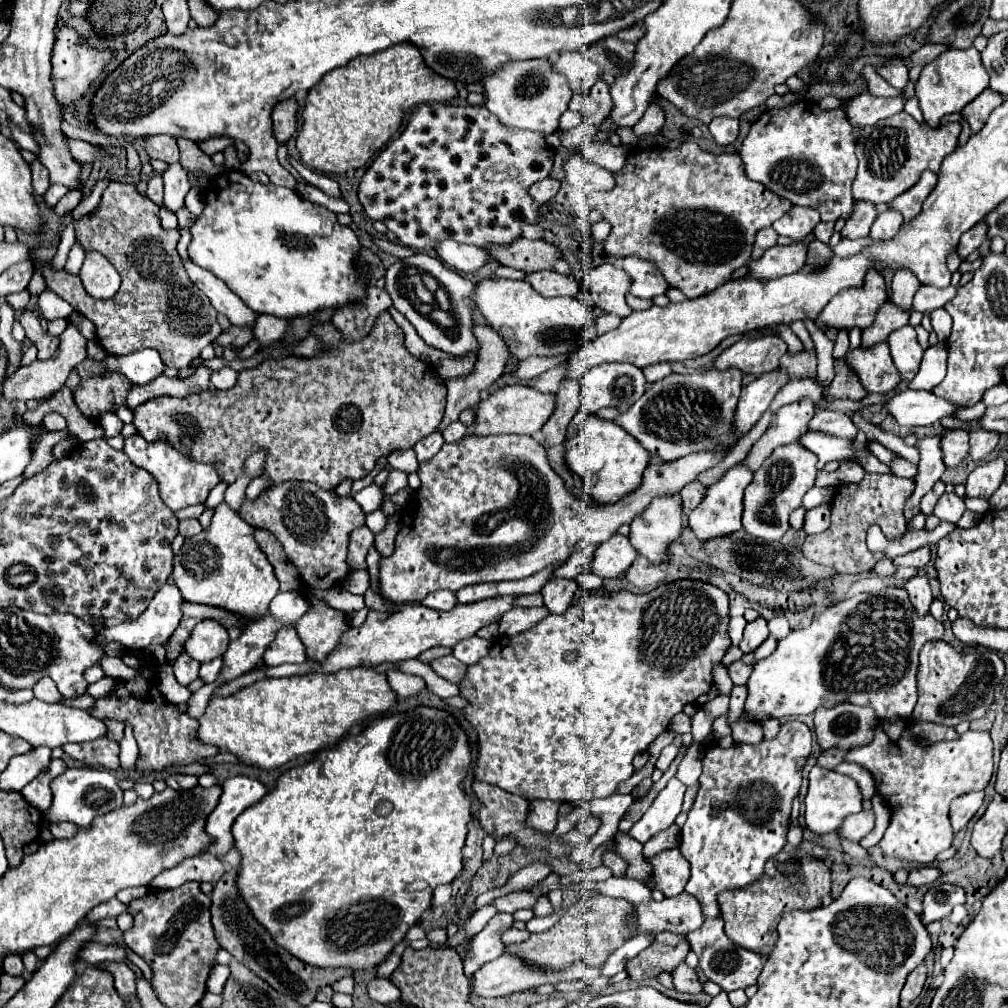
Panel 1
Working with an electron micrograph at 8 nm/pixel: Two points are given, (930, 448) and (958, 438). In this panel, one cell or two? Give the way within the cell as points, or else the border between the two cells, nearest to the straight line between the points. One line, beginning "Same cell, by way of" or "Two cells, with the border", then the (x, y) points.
Two cells, with the border (941, 434), (940, 447), (944, 465), (947, 468)

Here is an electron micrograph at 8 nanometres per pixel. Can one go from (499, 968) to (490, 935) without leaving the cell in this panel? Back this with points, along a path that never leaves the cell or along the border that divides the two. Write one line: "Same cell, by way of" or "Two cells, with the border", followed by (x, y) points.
Two cells, with the border (471, 978), (480, 967), (497, 959), (505, 952)

